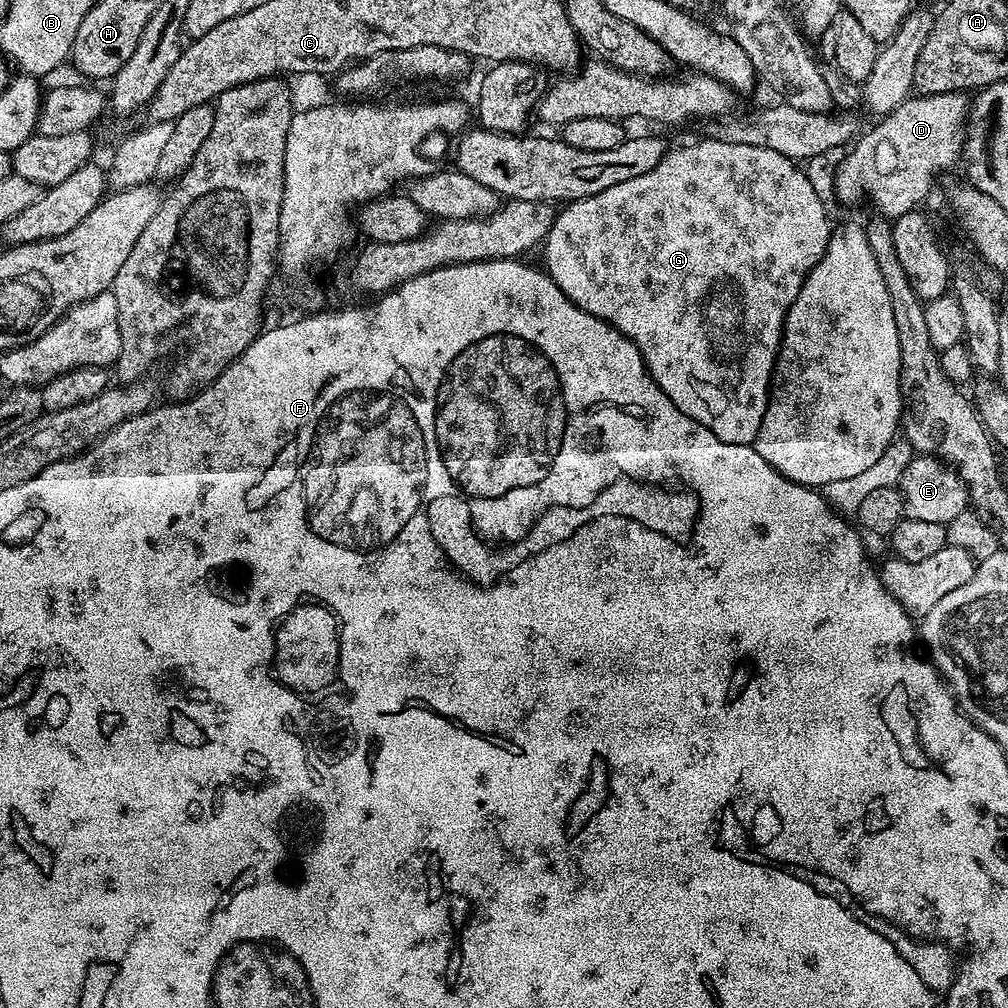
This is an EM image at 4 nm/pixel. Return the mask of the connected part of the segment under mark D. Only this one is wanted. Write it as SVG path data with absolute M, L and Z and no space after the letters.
M963 92L908 97L887 116L877 121L872 130L864 135L861 133L851 145L852 150L841 160L834 176L834 192L837 198L844 204L854 204L866 192L874 192L874 204L883 219L893 220L902 214L915 211L929 194L936 176L961 161L969 107L969 95Z

